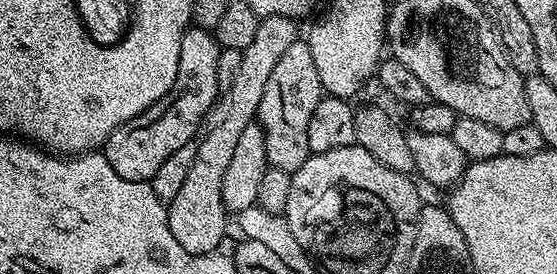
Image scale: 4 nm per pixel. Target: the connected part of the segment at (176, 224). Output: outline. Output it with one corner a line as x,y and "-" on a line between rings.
264,17
257,27
257,39
245,47
241,55
241,67
237,67
237,79
226,86
227,102
218,110
219,122
198,138
197,159
193,159
193,167
189,167
189,175
185,179
177,199
167,205
169,231
173,231
173,239
185,247
193,255
205,255
224,244
227,233
229,214
221,199
221,182
225,179
225,171
233,160
233,151
237,147
237,138
245,127
256,120
261,95
265,95
265,83
269,75
273,75
273,67
277,67
277,59
285,55
288,47
300,36
294,20
289,17

